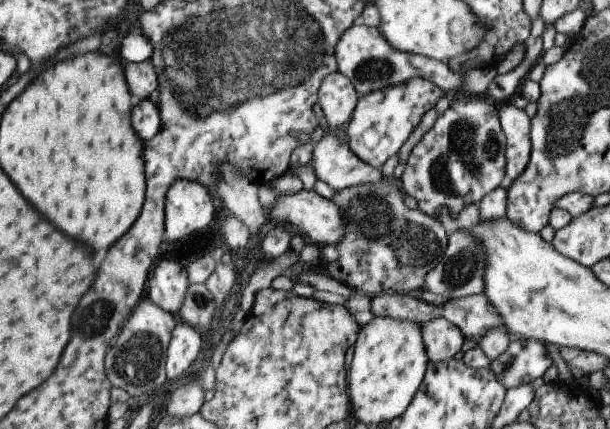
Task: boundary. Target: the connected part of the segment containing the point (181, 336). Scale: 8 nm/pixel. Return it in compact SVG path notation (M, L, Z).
M179 320L177 327L173 329L167 349L166 378L177 379L187 373L193 361L197 359L201 345L203 339L200 332Z

